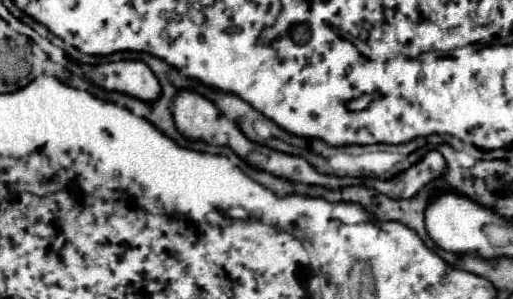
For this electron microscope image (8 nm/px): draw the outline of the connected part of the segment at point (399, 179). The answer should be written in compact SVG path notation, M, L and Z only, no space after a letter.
M430 151L420 163L410 167L408 171L396 175L390 181L380 179L362 179L362 185L368 189L376 189L378 193L390 199L412 199L424 185L442 177L446 171L446 161L438 151Z

